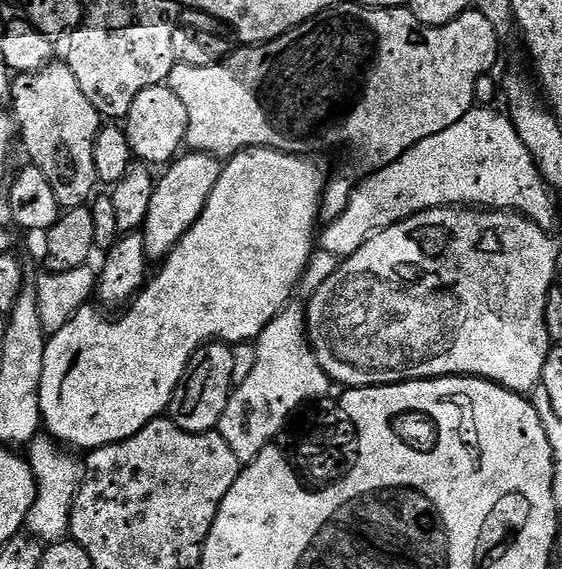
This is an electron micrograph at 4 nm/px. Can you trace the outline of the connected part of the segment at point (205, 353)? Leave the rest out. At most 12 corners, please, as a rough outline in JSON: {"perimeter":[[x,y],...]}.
{"perimeter":[[203,344],[172,395],[170,419],[187,432],[219,429],[236,357]]}

